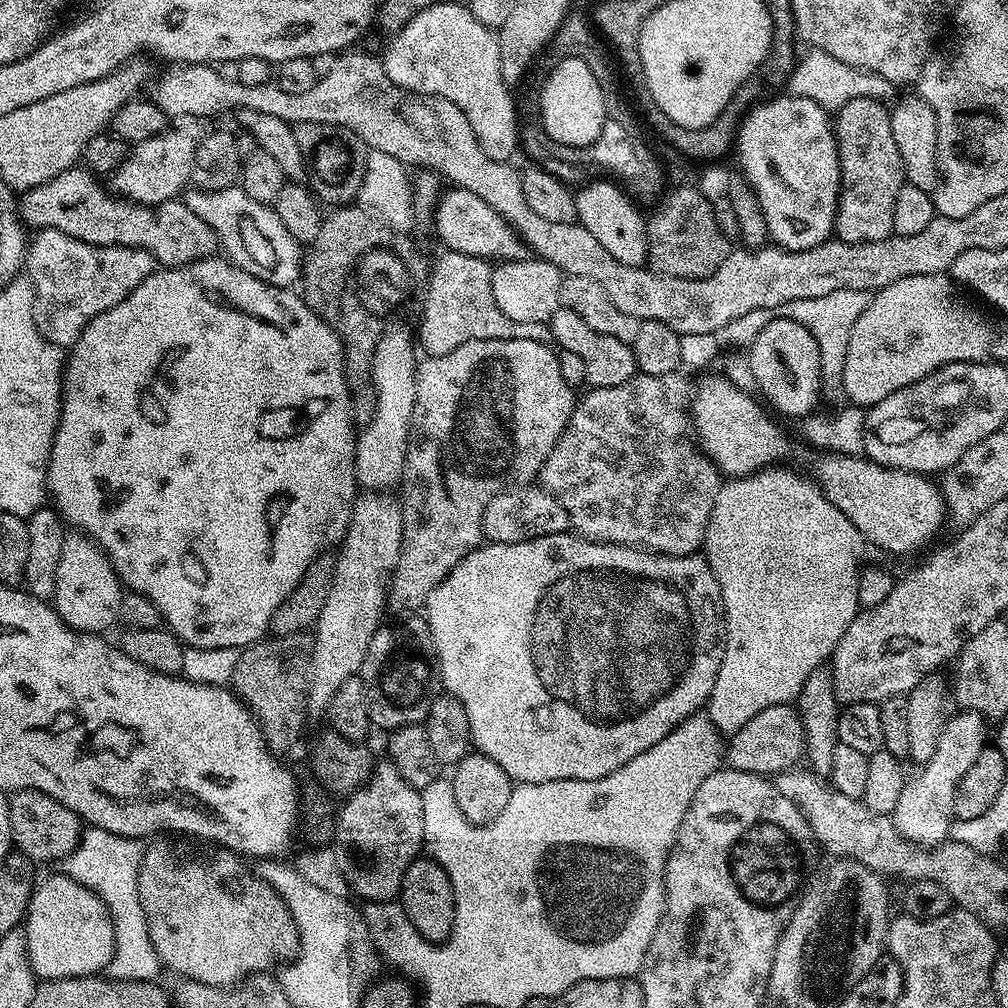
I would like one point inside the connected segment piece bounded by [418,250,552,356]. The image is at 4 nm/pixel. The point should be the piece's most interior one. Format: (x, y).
(459, 306)

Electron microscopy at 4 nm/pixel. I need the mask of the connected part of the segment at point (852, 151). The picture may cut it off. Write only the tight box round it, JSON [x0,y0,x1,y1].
[834,98,906,244]

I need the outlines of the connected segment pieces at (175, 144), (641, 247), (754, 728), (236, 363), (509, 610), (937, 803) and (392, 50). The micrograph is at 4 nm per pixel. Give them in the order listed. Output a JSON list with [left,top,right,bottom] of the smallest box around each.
[[111,126,197,204],[575,179,648,268],[726,703,805,778],[48,254,358,650],[426,532,724,784],[892,710,990,846],[382,2,518,161]]

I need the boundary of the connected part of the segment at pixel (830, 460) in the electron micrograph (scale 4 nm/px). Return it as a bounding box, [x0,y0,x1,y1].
[811,450,946,556]

